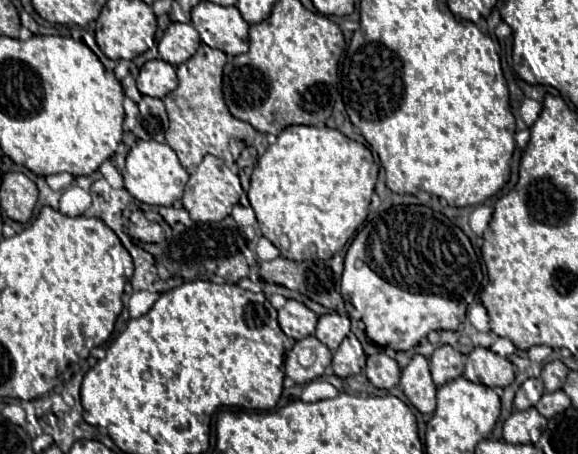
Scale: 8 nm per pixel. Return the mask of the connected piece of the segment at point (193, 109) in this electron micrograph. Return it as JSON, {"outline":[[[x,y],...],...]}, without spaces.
{"outline":[[[201,43],[197,53],[187,63],[177,67],[179,87],[163,99],[167,113],[169,113],[169,121],[171,121],[171,125],[165,133],[165,139],[167,139],[167,145],[177,153],[177,157],[185,169],[197,167],[205,155],[215,155],[222,159],[225,163],[225,169],[223,169],[225,179],[231,183],[231,187],[239,195],[239,203],[235,203],[235,205],[249,207],[247,194],[243,190],[234,168],[236,168],[236,160],[244,147],[253,145],[257,131],[249,123],[235,119],[223,101],[221,75],[223,75],[223,65],[226,62],[227,56],[223,51],[211,49],[205,43]]]}

